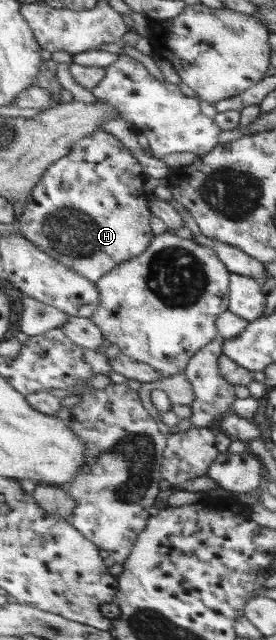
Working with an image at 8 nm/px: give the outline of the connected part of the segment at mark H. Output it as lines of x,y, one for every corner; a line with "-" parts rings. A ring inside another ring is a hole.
99,130
76,141
71,153
49,168
40,184
33,188
33,197
27,200
17,224
37,247
97,283
117,266
143,255
156,238
151,227
151,215
154,213
149,193
145,191
146,180
145,167
133,151
116,135

